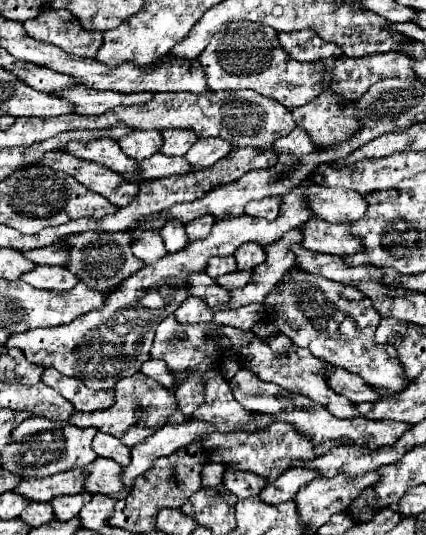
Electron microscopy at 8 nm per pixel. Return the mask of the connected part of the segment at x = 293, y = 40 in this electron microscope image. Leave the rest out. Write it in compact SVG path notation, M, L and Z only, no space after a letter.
M297 31L293 33L281 33L281 47L299 61L315 61L315 59L325 59L329 55L341 57L341 49L335 47L335 43L327 43L319 39L313 31Z

